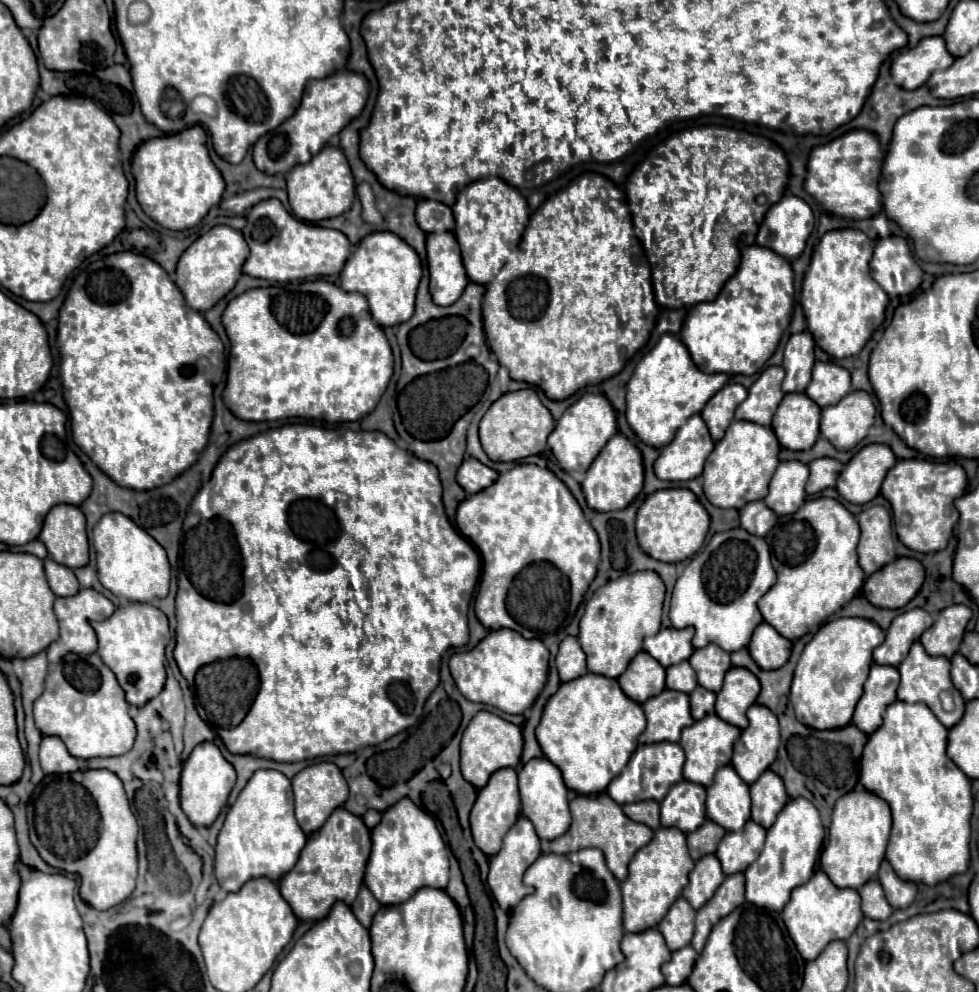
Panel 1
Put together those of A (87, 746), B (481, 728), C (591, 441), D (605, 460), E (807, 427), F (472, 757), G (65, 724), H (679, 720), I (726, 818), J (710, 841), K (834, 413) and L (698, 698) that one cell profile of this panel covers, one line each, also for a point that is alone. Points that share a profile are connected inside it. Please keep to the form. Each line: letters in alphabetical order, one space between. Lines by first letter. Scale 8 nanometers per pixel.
A G
B F
C
D
E
H
I
J
K
L

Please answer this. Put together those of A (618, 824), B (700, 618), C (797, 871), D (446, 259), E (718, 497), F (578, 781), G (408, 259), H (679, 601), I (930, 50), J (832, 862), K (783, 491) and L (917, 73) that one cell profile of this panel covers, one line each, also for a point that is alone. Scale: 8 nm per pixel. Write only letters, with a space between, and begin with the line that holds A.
A
B H
C
D
E
F
G
I L
J
K

